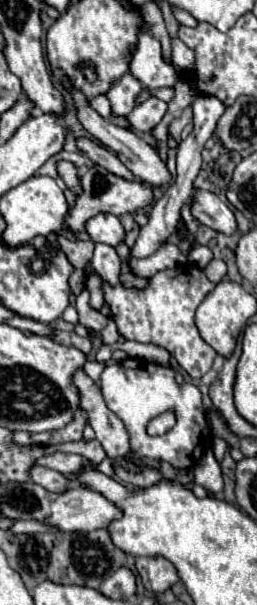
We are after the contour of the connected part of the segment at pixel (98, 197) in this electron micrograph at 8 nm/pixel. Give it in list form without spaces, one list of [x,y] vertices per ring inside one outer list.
[[[93,165],[81,177],[81,185],[83,185],[83,195],[77,197],[75,207],[65,217],[65,227],[69,227],[71,231],[83,231],[85,221],[91,219],[97,213],[111,213],[111,215],[137,213],[139,209],[153,203],[153,191],[151,191],[149,185],[145,185],[143,181],[127,181],[123,177],[117,177],[101,165]]]

